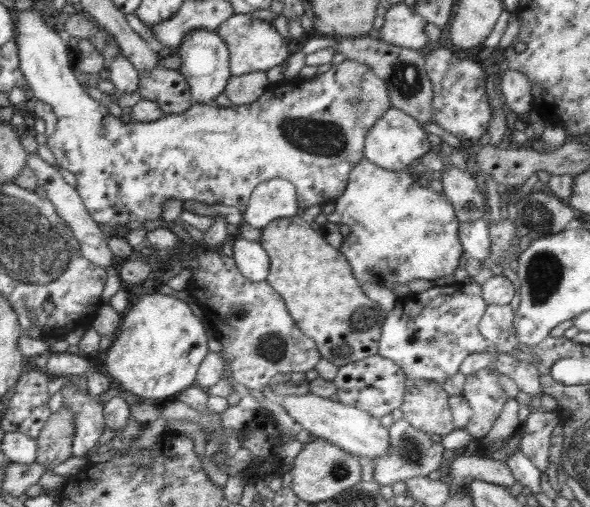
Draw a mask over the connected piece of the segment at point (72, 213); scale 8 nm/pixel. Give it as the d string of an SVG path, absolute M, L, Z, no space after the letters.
M38 154L27 155L26 165L34 171L36 178L38 179L38 186L42 187L46 192L46 198L48 198L58 213L58 216L64 220L64 222L70 227L72 236L80 242L81 254L89 259L94 265L100 266L107 271L108 267L118 266L118 258L108 249L106 232L98 227L92 217L86 212L83 205L82 198L76 192L75 187L71 187L66 183L63 177L60 175L52 165L49 165L41 159Z

